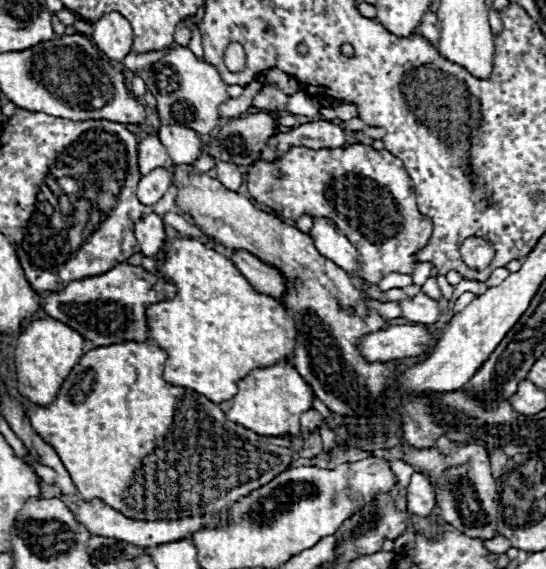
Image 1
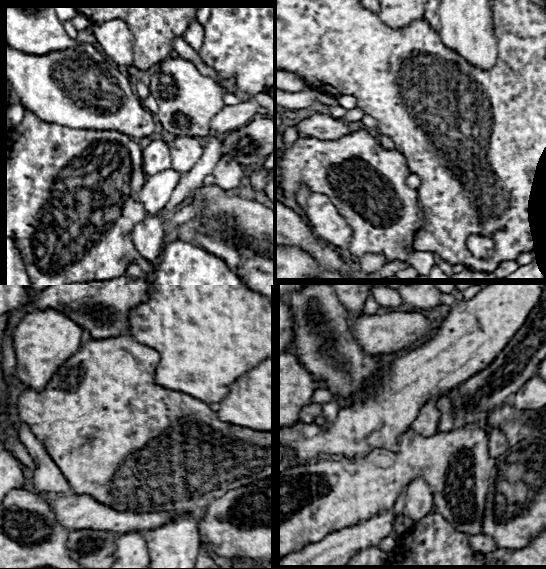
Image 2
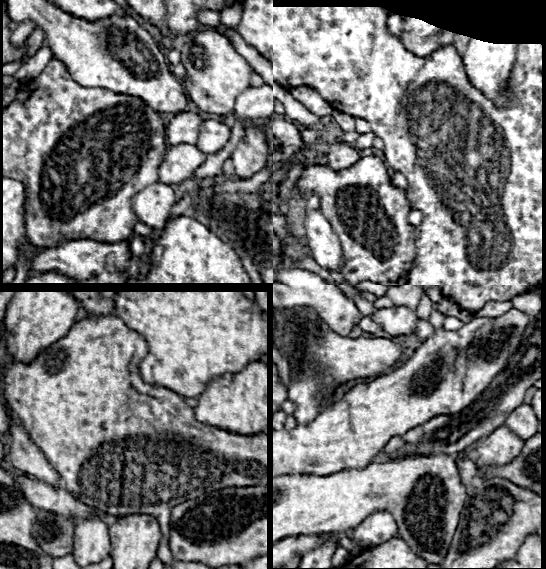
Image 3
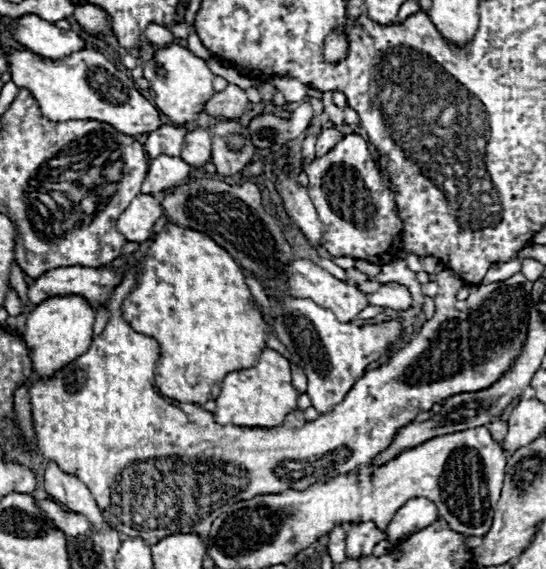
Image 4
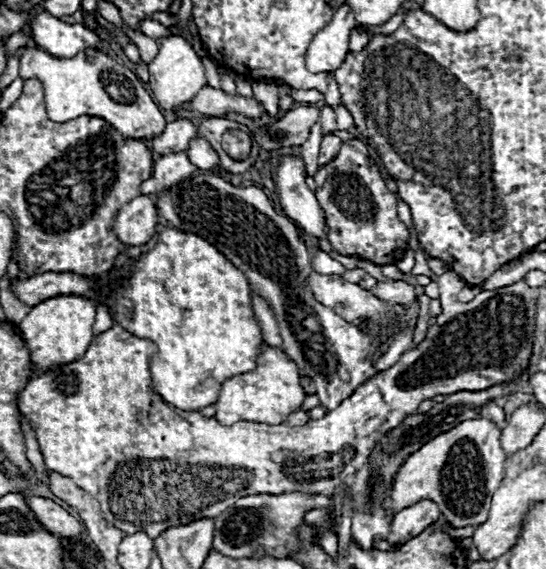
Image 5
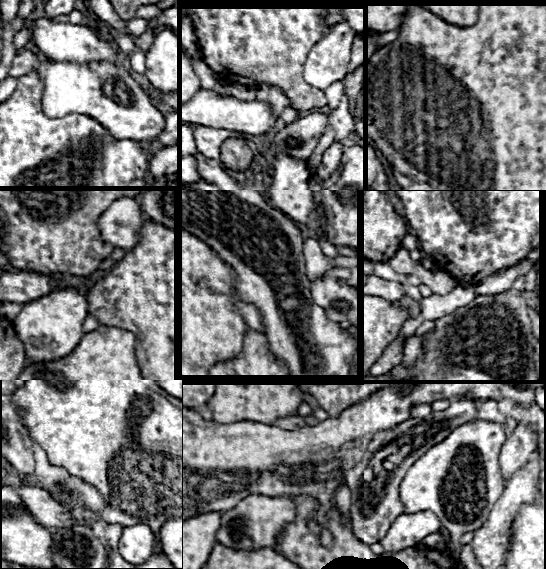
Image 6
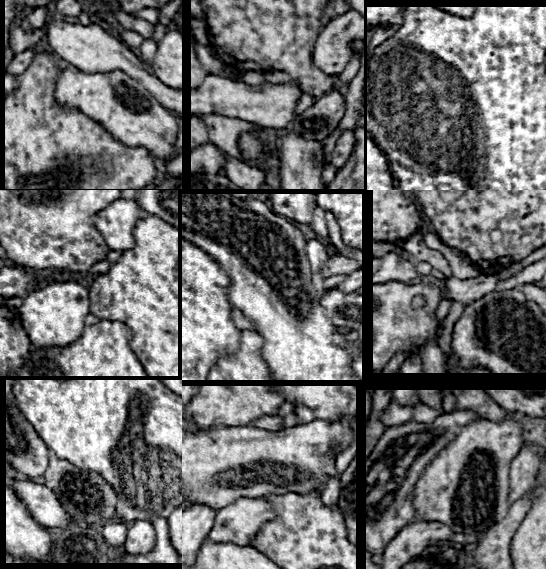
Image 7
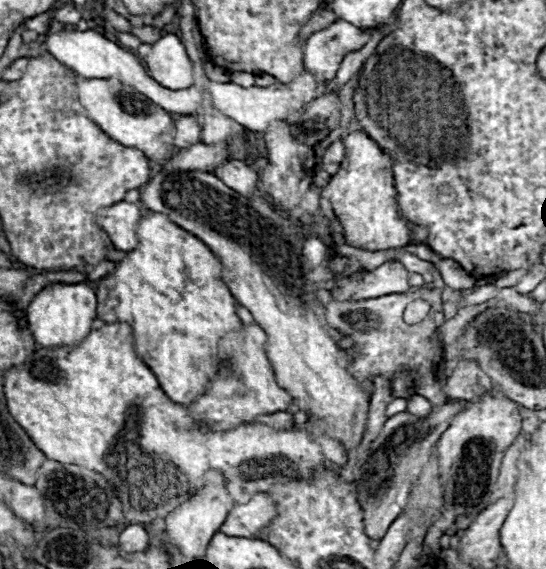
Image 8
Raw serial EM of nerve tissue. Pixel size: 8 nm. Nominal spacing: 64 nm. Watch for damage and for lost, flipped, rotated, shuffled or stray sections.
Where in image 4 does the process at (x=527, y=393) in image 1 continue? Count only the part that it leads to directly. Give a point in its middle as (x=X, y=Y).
(x=532, y=418)

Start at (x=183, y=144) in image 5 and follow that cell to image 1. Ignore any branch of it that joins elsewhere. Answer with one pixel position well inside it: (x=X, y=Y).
(x=152, y=154)

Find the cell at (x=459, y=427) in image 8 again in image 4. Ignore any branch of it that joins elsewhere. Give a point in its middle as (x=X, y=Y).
(x=464, y=473)

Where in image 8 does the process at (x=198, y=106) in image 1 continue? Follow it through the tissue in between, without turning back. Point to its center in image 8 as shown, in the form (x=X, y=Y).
(x=168, y=63)

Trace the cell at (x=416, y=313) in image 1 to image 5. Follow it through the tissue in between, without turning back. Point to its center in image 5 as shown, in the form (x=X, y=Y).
(x=402, y=294)

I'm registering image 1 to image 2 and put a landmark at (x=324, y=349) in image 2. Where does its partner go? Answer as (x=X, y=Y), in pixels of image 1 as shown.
(x=320, y=357)

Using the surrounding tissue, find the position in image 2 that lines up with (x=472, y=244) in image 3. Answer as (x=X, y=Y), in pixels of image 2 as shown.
(x=471, y=204)

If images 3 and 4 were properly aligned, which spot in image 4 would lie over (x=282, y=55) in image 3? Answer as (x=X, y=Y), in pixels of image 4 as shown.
(x=254, y=46)

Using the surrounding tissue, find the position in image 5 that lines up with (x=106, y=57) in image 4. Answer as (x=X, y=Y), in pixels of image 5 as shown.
(x=110, y=52)

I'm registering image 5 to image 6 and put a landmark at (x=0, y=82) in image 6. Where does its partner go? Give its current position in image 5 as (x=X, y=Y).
(x=6, y=83)

